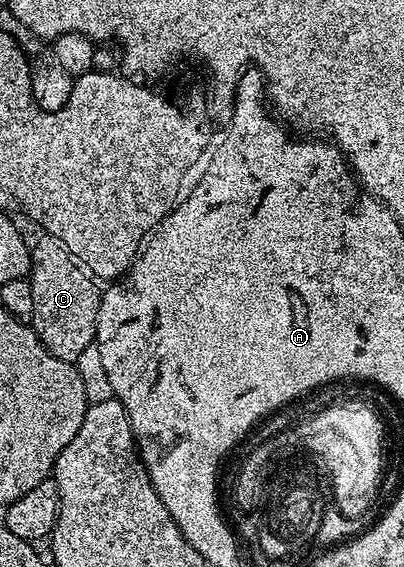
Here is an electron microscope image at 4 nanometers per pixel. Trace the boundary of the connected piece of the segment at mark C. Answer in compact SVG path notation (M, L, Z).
M40 234L31 249L30 279L34 290L34 310L30 317L30 326L52 356L74 362L80 352L96 339L101 285L90 269L70 250L70 246L66 246L66 242Z

